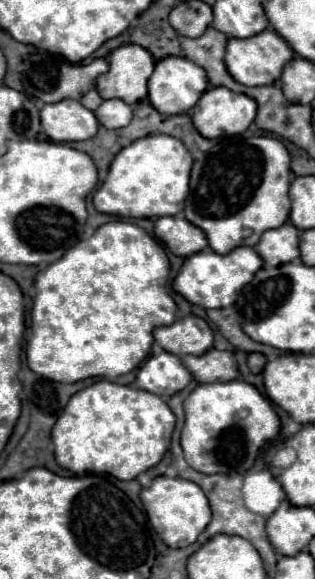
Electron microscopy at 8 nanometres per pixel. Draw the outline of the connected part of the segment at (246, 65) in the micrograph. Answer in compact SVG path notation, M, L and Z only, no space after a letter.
M267 28L265 32L259 32L257 36L245 38L245 40L229 40L225 50L225 66L229 68L229 74L243 86L263 86L273 84L281 76L281 68L293 58L293 50L277 32Z

